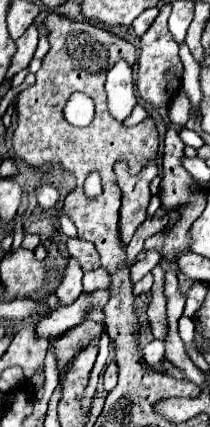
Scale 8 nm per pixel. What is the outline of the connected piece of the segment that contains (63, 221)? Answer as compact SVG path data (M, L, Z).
M58 212L58 225L60 230L68 237L77 237L77 230L72 221L64 212Z

